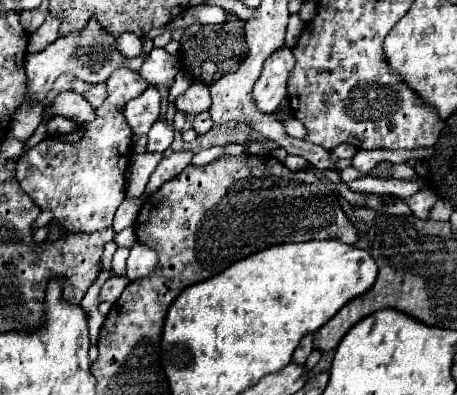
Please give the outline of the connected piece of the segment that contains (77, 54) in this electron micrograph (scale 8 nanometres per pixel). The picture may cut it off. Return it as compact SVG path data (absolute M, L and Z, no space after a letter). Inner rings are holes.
M90 19L86 27L78 31L78 35L58 35L58 39L52 41L46 49L26 59L26 77L28 77L28 87L32 91L32 97L42 99L50 91L56 77L60 77L62 73L72 73L86 83L106 83L108 75L112 75L116 69L126 67L132 71L140 71L142 59L140 57L128 59L116 49L116 43L118 43L118 37L106 35L106 31L102 31L102 27L98 27L94 19Z

